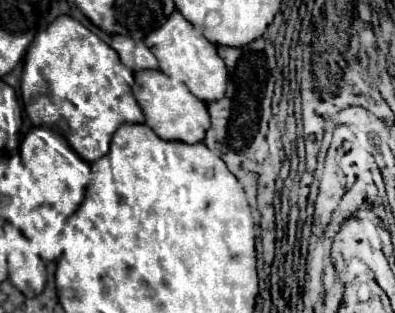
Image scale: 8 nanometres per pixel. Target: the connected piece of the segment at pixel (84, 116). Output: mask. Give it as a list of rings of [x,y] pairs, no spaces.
[[[58,16],[28,46],[20,86],[24,110],[34,126],[46,126],[50,130],[56,130],[56,134],[60,134],[72,146],[72,150],[80,154],[80,158],[84,158],[86,162],[94,162],[108,154],[112,134],[118,130],[120,124],[144,124],[144,114],[122,74],[130,72],[122,66],[118,54],[106,42],[102,42],[94,32],[84,28],[78,20],[70,16]]]

